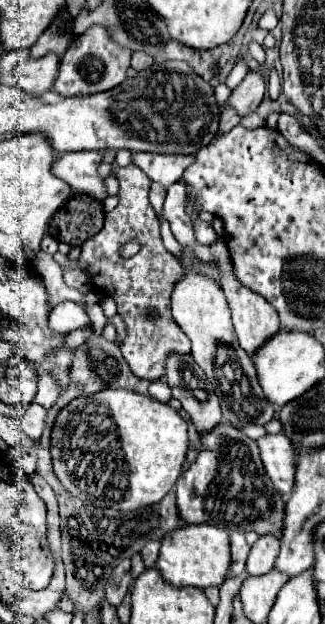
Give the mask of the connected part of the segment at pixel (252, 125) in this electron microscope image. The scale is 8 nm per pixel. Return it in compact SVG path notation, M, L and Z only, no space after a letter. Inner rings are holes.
M251 112L251 114L247 114L247 116L241 118L241 124L243 124L245 128L249 128L249 130L255 130L255 128L261 128L261 126L265 124L265 118L259 116L257 112Z

